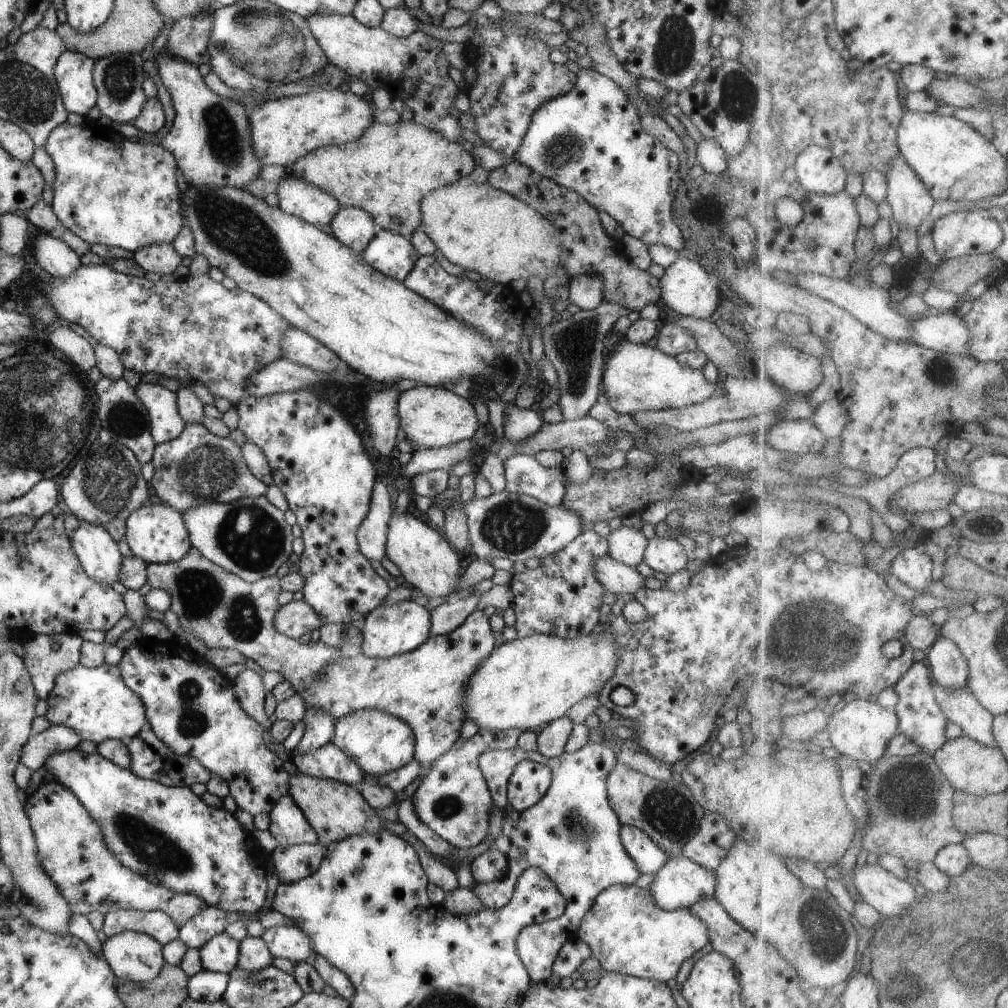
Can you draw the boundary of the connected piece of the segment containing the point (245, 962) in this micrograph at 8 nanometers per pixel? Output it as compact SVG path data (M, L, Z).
M245 937L239 942L237 968L244 973L255 973L269 967L273 959L262 937Z

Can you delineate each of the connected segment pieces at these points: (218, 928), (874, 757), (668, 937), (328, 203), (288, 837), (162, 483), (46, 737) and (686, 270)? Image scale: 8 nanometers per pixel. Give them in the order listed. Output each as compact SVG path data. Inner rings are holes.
M207 906L179 926L179 939L190 949L198 949L214 935L224 933L228 913L217 906Z
M858 699L847 706L840 706L831 716L827 731L834 747L842 754L852 758L876 763L889 752L890 743L903 732L901 716L896 710L888 710L878 703L868 699Z
M615 884L608 887L606 890L603 890L595 898L592 908L590 908L590 910L586 913L586 916L581 920L581 925L577 930L576 938L584 939L590 945L590 948L592 949L592 957L594 956L594 958L600 962L601 968L607 972L615 972L666 983L668 980L676 978L676 974L678 974L678 970L680 970L680 966L682 966L682 962L684 962L684 960L694 957L696 952L700 952L700 950L708 944L709 932L704 922L702 922L702 919L698 918L698 915L695 915L689 907L678 907L676 910L664 910L662 907L658 906L658 903L654 899L651 899L651 895L648 890L644 891L637 885Z
M287 174L276 188L279 207L285 213L299 216L303 221L322 228L341 209L336 197L319 186Z
M289 794L274 803L268 816L267 829L281 847L318 843L315 828L307 821L304 813L295 805Z
M186 423L178 438L157 444L151 462L155 468L154 475L149 481L152 494L158 496L162 503L170 505L182 514L202 502L216 501L226 504L240 501L241 498L264 497L268 489L250 472L241 447L229 437L223 438L213 435L202 423Z
M51 725L48 730L34 734L22 747L19 763L30 770L40 769L51 754L77 750L82 742L77 732L64 725Z
M682 254L672 266L669 266L662 278L659 278L660 303L680 316L698 317L709 321L716 309L720 308L719 280L709 273L698 261Z

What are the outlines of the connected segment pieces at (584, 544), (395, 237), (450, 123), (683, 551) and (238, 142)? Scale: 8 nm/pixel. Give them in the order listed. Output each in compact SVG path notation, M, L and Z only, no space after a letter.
M594 529L582 531L567 547L560 549L553 555L541 560L536 569L526 569L525 572L512 574L509 587L514 595L512 610L515 612L516 622L514 630L517 638L532 636L533 634L552 635L563 639L575 639L580 635L592 633L592 630L602 622L600 607L603 604L605 586L597 579L595 573L595 558L609 556L609 544Z
M379 229L361 252L363 259L382 274L402 282L418 260L418 251L403 234Z
M318 13L306 17L305 21L331 64L338 66L354 79L366 82L369 88L386 89L392 98L402 100L404 106L410 108L413 112L413 120L418 124L423 124L429 129L434 128L433 131L438 131L447 139L459 143L458 139L462 137L461 126L457 118L448 114L448 108L453 107L454 99L460 93L460 89L448 75L450 64L441 50L440 40L419 30L406 38L397 37L388 34L380 27L364 26L351 14Z
M669 535L650 539L643 554L644 564L656 572L673 575L687 567L691 558L688 546L688 543Z
M161 49L155 58L160 80L170 93L175 118L170 131L160 143L169 150L190 185L244 187L257 179L260 161L254 156L250 138L248 110L234 101L228 101L204 83L204 70L194 63L171 55Z

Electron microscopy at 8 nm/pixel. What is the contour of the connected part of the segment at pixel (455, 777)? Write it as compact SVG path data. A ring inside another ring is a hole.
M479 729L471 737L460 736L440 758L431 762L432 768L417 785L411 802L420 822L456 849L473 849L489 832L489 820L495 807L479 758L489 749L503 751L517 746L518 729Z

